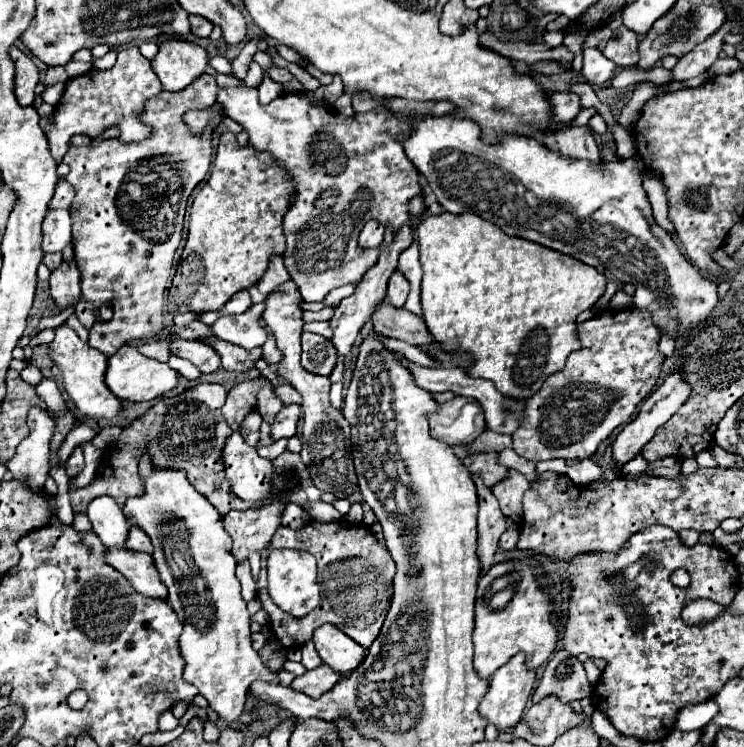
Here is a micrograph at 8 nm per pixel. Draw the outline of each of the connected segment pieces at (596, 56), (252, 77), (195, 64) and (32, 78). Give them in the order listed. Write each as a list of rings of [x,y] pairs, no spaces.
[[[597,48],[583,50],[583,70],[581,72],[589,84],[601,86],[601,84],[609,82],[613,78],[615,68],[617,66],[611,60],[607,60]]]
[[[251,62],[249,64],[249,72],[247,72],[247,78],[245,78],[245,84],[247,86],[259,86],[263,80],[263,70],[257,62]]]
[[[171,38],[159,44],[159,52],[151,64],[163,90],[179,92],[205,72],[207,52],[199,44]]]
[[[11,46],[9,56],[15,62],[15,98],[21,106],[31,106],[35,100],[35,86],[39,82],[39,70],[29,56]]]

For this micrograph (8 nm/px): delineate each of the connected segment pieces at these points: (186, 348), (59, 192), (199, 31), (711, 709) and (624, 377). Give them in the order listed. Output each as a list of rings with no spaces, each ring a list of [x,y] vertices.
[[[171,338],[169,354],[175,354],[179,358],[193,362],[201,372],[215,372],[221,366],[221,358],[217,356],[217,352],[211,346],[197,340],[193,342],[183,338]]]
[[[59,178],[57,190],[55,190],[55,196],[53,196],[53,208],[69,208],[73,198],[75,198],[73,186],[65,178]]]
[[[189,16],[189,22],[191,22],[191,32],[199,38],[207,38],[213,30],[213,24],[207,22],[205,18],[199,18],[199,16]]]
[[[707,700],[703,704],[687,704],[685,708],[681,708],[675,728],[679,730],[703,730],[713,716],[717,714],[717,706],[713,700]]]
[[[605,310],[595,318],[579,324],[579,338],[583,348],[567,358],[563,370],[551,374],[541,390],[525,402],[523,418],[515,430],[511,448],[533,462],[563,458],[563,460],[585,460],[597,452],[597,448],[613,434],[613,430],[631,420],[637,406],[653,392],[665,356],[659,352],[661,332],[653,324],[649,310]]]

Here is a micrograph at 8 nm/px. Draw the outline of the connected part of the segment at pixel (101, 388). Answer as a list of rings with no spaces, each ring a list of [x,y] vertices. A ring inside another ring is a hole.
[[[57,326],[55,328],[55,338],[49,344],[49,356],[53,360],[53,366],[57,368],[63,388],[69,394],[69,398],[75,402],[77,410],[93,420],[111,420],[117,414],[121,414],[123,406],[121,400],[111,394],[111,390],[105,386],[105,368],[107,368],[107,356],[101,354],[99,350],[87,346],[85,342],[79,340],[73,328],[69,326]]]

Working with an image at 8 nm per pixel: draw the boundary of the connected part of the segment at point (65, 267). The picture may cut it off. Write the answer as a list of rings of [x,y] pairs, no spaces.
[[[63,260],[61,266],[51,272],[51,280],[49,280],[51,294],[61,310],[65,310],[67,304],[77,304],[77,300],[81,298],[79,282],[81,282],[81,274],[75,260],[73,262]]]

